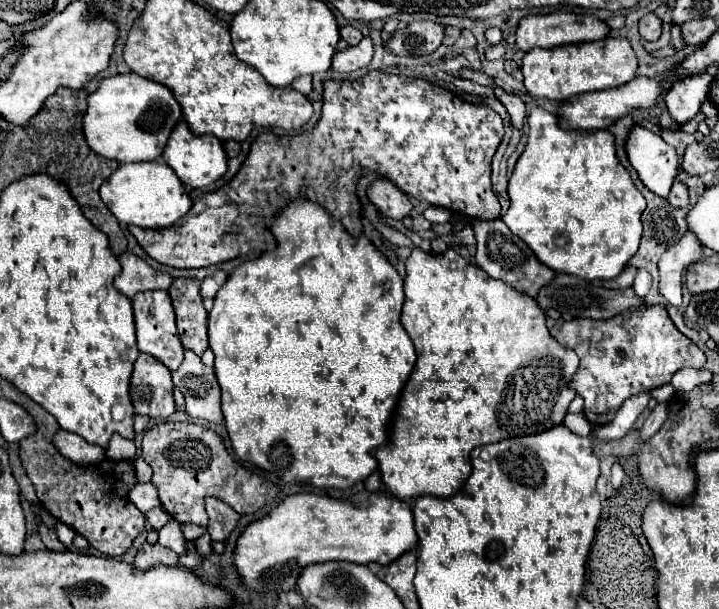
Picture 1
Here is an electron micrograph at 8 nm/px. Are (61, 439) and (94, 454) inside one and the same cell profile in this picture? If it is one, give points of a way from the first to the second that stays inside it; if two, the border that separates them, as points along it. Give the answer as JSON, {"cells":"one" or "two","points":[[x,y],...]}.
{"cells":"one","points":[[83,452]]}

